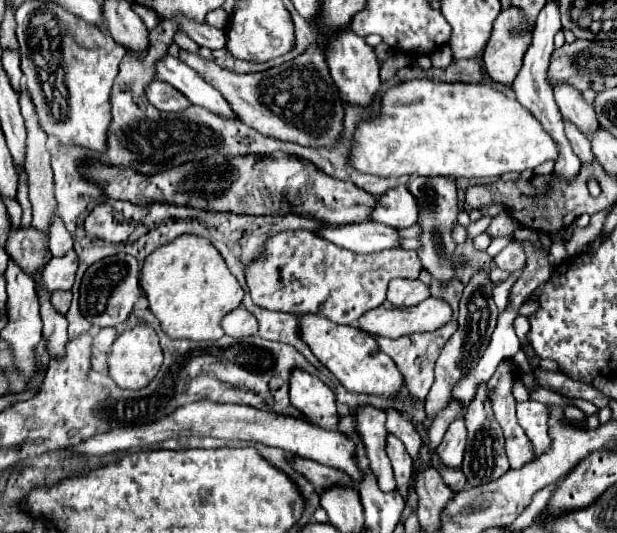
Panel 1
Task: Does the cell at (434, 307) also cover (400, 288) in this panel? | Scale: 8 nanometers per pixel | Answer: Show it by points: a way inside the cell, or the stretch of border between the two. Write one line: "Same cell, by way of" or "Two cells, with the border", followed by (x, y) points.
Two cells, with the border (386, 301), (389, 301), (397, 308), (406, 308), (417, 306), (417, 304), (424, 302), (432, 295)

